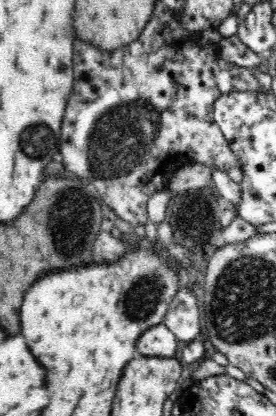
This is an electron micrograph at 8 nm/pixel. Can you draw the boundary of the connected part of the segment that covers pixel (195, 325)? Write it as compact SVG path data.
M179 288L166 311L163 324L179 341L187 343L201 338L200 304L191 289Z

